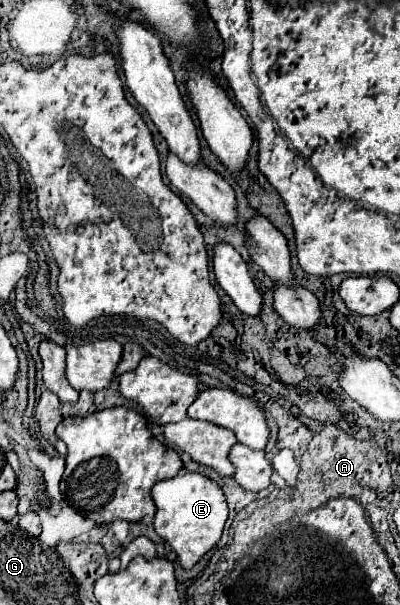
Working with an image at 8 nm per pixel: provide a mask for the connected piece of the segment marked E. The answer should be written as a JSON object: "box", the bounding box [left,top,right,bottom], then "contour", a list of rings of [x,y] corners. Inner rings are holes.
{"box":[152,473,228,569],"contour":[[[186,473],[156,483],[152,487],[152,499],[156,503],[154,531],[176,551],[180,565],[184,569],[192,569],[222,535],[228,519],[228,505],[222,489],[200,473]]]}

